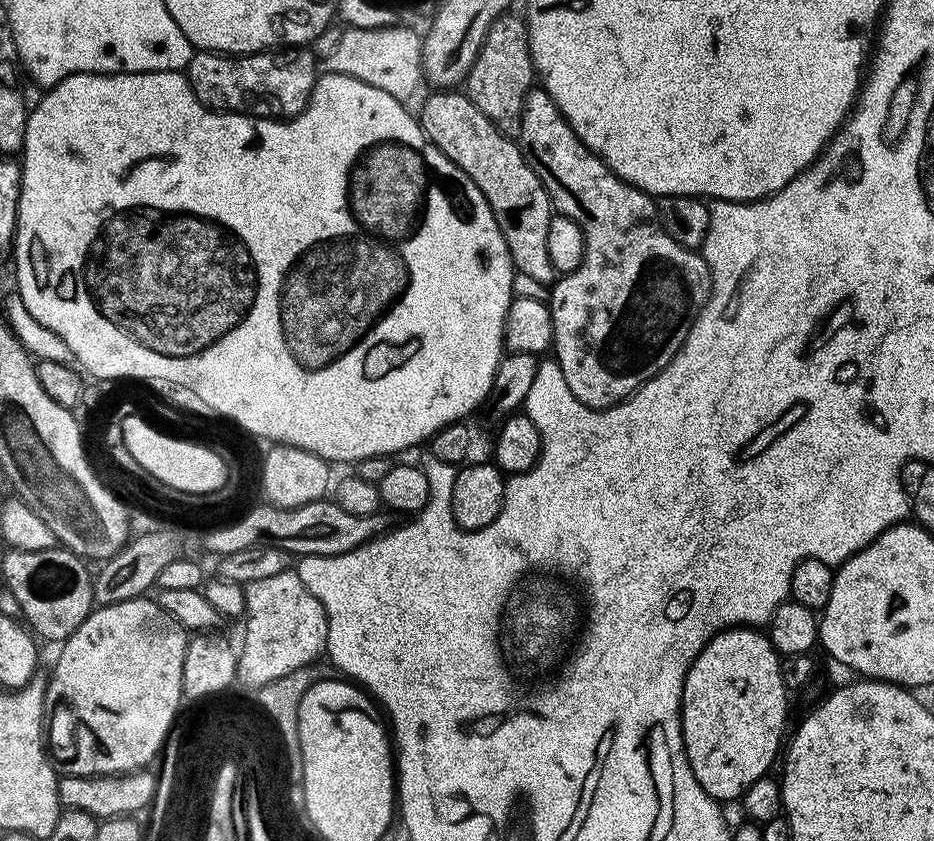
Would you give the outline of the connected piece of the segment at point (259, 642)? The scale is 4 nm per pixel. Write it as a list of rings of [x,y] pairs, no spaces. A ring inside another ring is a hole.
[[[293,569],[246,584],[244,597],[247,622],[237,655],[237,675],[242,677],[245,687],[260,689],[319,659],[328,642],[326,612]]]

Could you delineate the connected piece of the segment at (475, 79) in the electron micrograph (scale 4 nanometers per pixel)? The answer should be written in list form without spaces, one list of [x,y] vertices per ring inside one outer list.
[[[512,15],[499,16],[490,26],[484,44],[480,47],[478,58],[468,72],[466,95],[472,99],[474,106],[478,106],[478,110],[482,110],[482,114],[486,114],[486,118],[490,118],[490,122],[494,122],[494,126],[503,136],[516,138],[519,137],[522,130],[524,99],[534,86],[534,69],[532,67],[530,46],[528,45],[528,25],[521,17],[519,20],[518,17]]]

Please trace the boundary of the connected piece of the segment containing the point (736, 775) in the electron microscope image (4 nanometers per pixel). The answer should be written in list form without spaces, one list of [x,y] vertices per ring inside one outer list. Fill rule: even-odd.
[[[741,626],[717,634],[697,654],[686,674],[680,699],[680,733],[684,739],[684,753],[694,778],[698,778],[698,786],[702,786],[704,793],[717,802],[739,801],[744,791],[754,786],[754,782],[769,775],[768,767],[775,760],[777,763],[781,755],[790,699],[788,687],[782,682],[781,659],[763,631]]]

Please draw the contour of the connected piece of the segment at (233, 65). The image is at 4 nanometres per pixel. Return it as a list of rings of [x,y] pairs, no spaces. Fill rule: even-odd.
[[[288,46],[283,50],[269,50],[255,54],[221,54],[197,51],[186,69],[194,94],[208,108],[217,112],[238,112],[245,116],[290,120],[300,115],[312,96],[312,87],[318,79],[318,61],[304,46]]]

